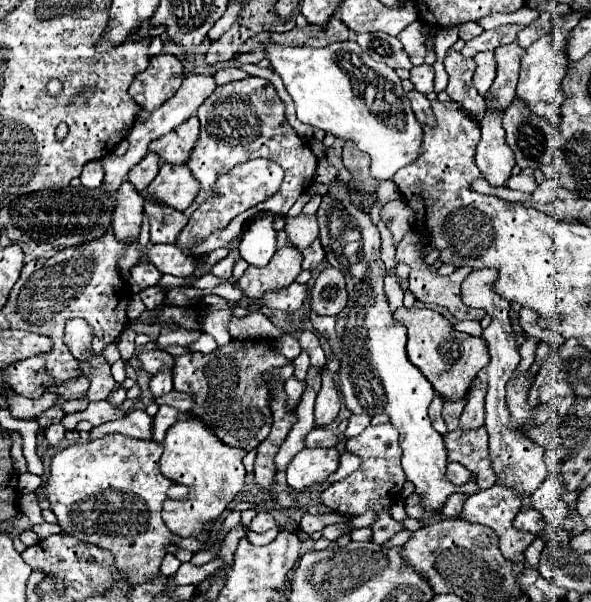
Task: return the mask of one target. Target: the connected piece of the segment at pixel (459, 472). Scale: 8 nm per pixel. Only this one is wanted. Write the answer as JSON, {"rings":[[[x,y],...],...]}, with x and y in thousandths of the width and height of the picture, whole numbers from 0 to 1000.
{"rings":[[[758,769],[758,786],[755,789],[758,789],[761,802],[768,802],[768,806],[785,806],[799,792],[799,786],[792,779],[785,779],[778,769]]]}

